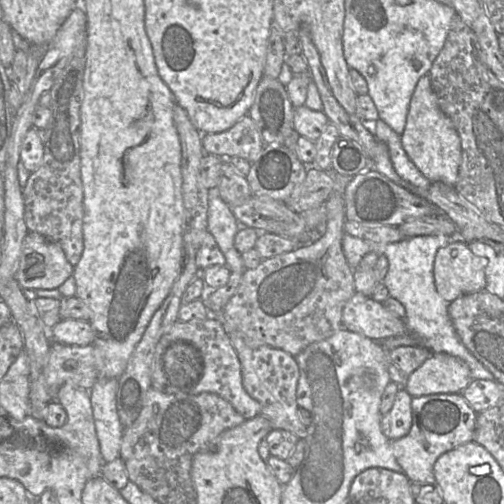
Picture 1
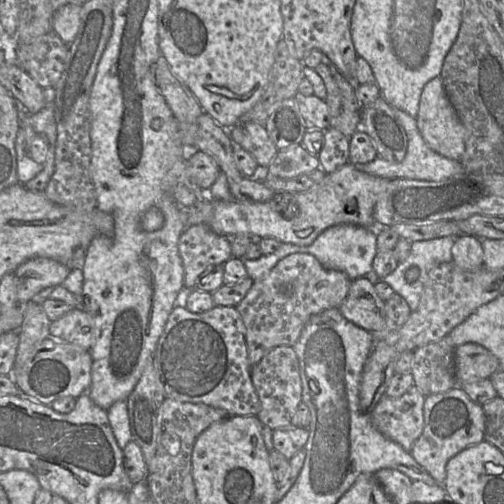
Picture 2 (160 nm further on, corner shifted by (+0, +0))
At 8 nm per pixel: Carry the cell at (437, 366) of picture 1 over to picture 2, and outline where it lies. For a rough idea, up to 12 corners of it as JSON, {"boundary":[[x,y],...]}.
{"boundary":[[476,343],[455,347],[458,387],[488,379],[498,359]]}

